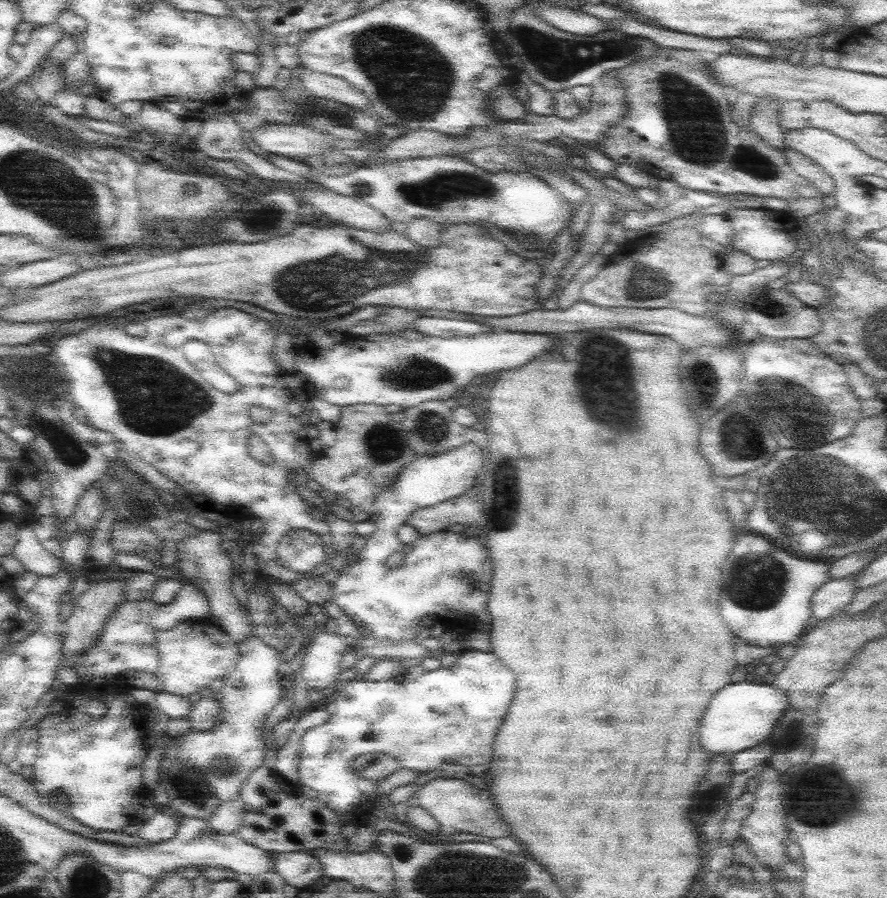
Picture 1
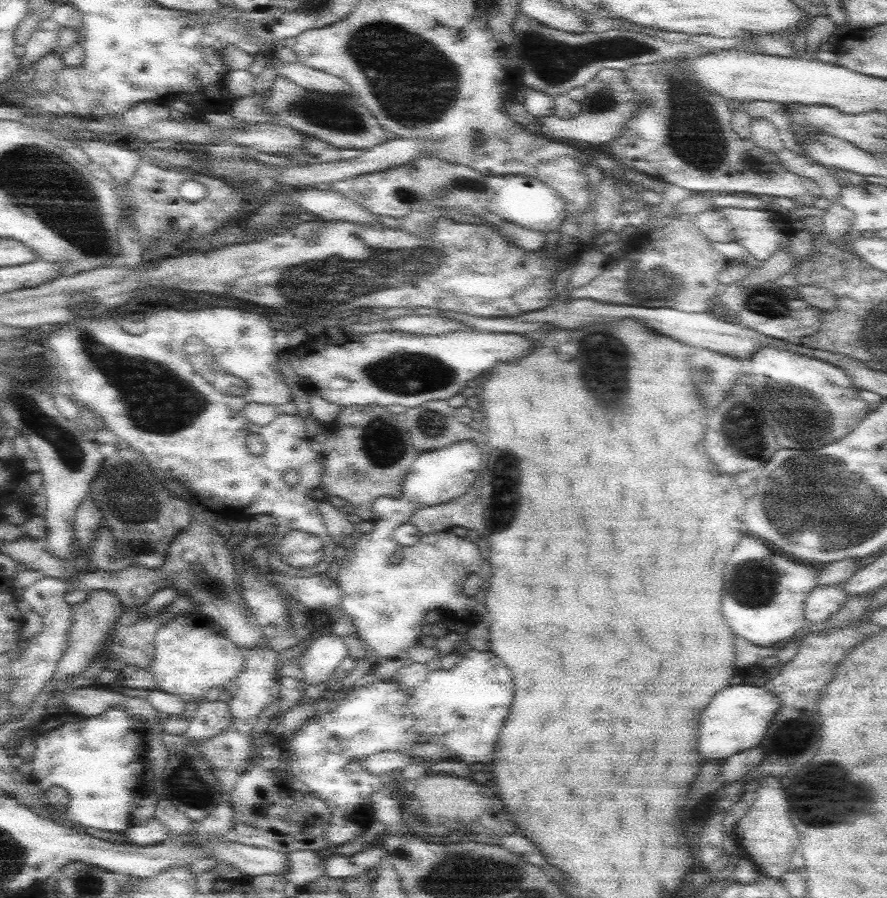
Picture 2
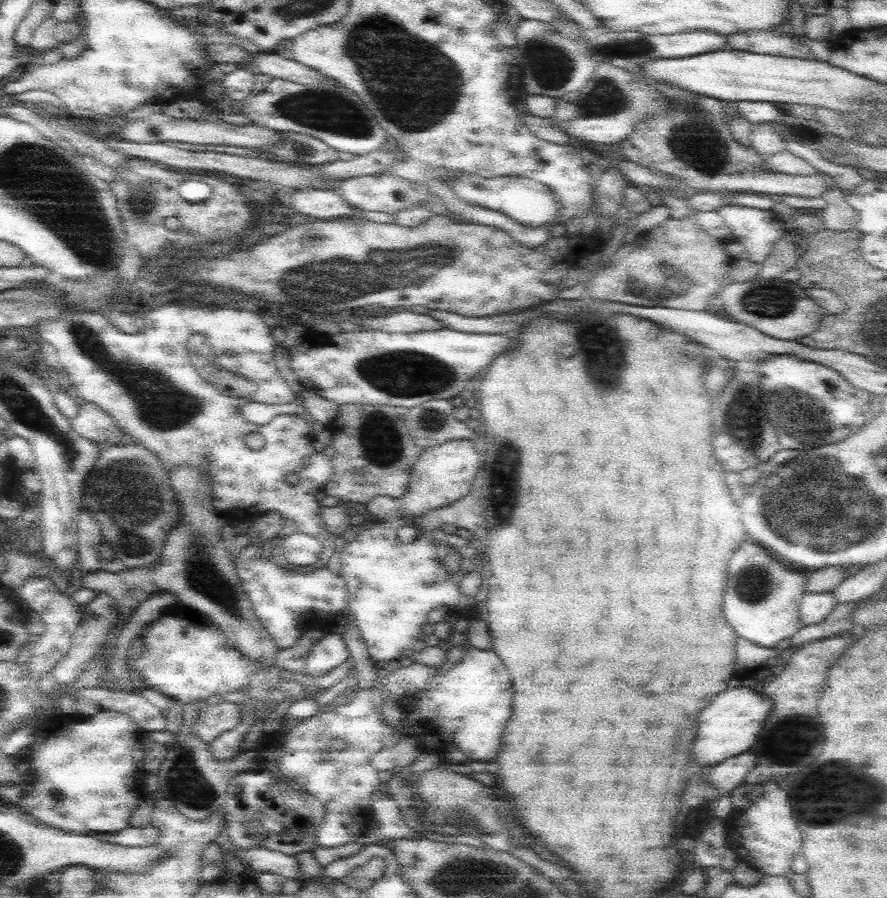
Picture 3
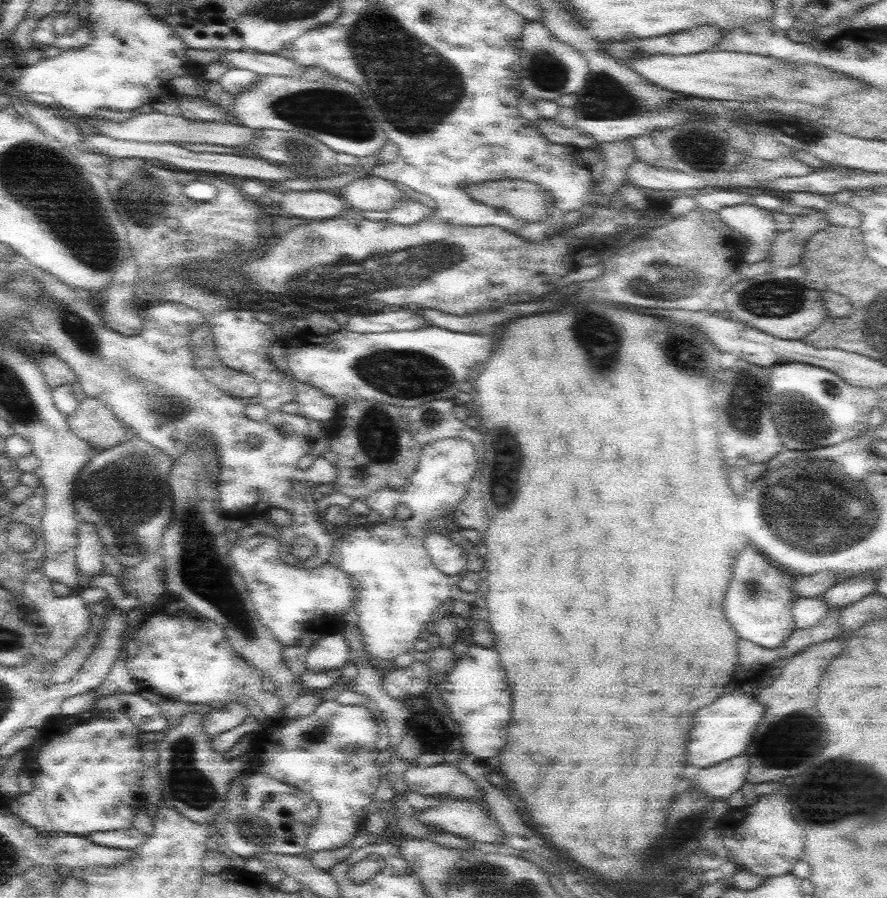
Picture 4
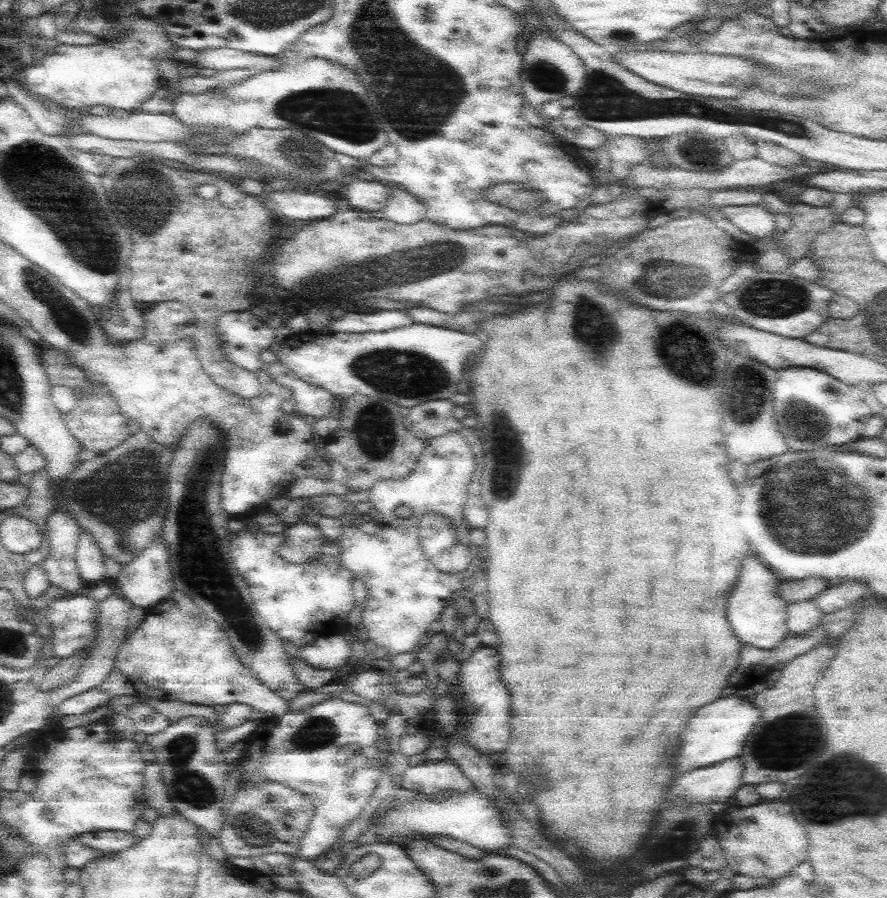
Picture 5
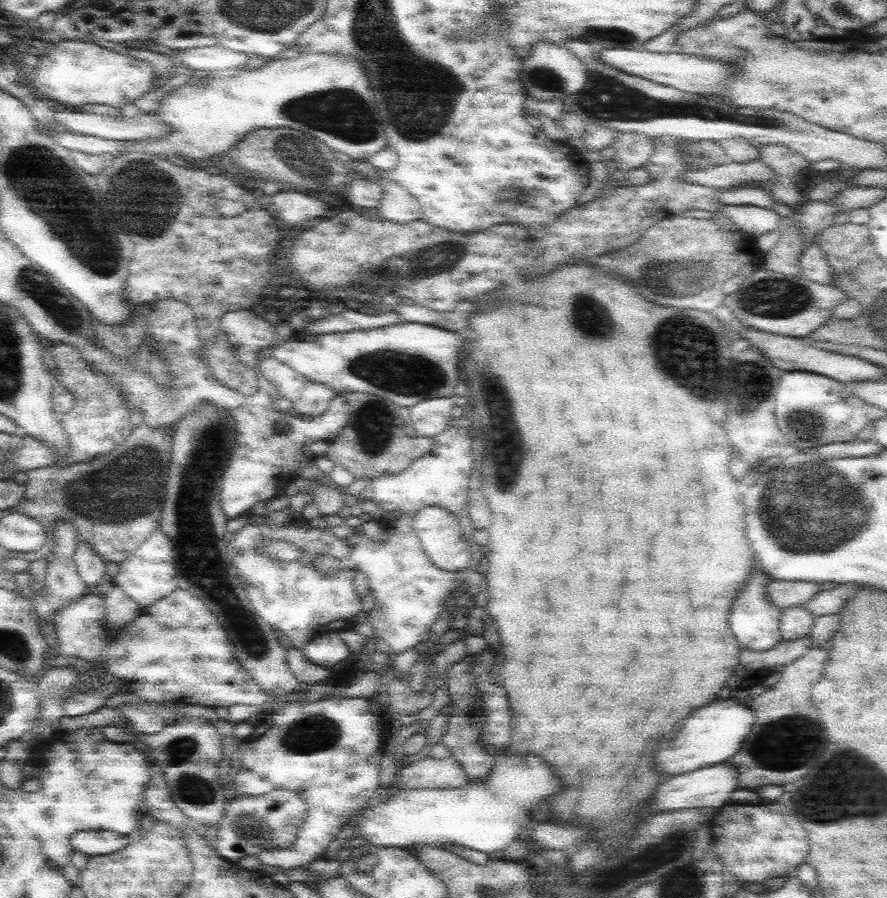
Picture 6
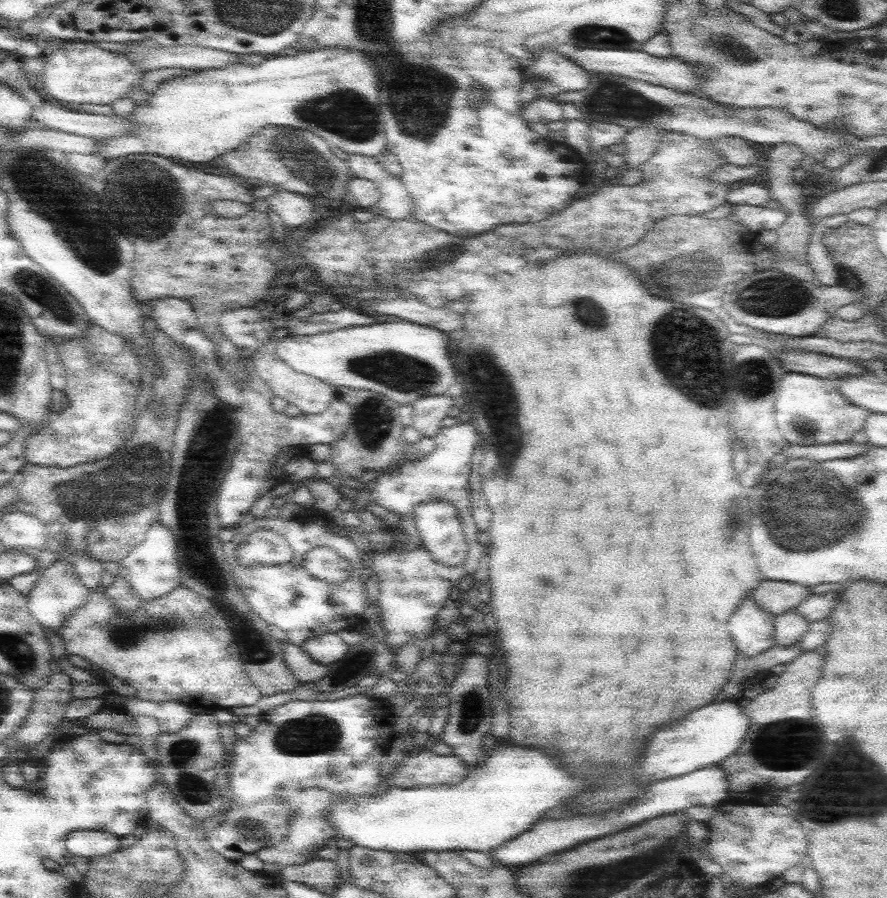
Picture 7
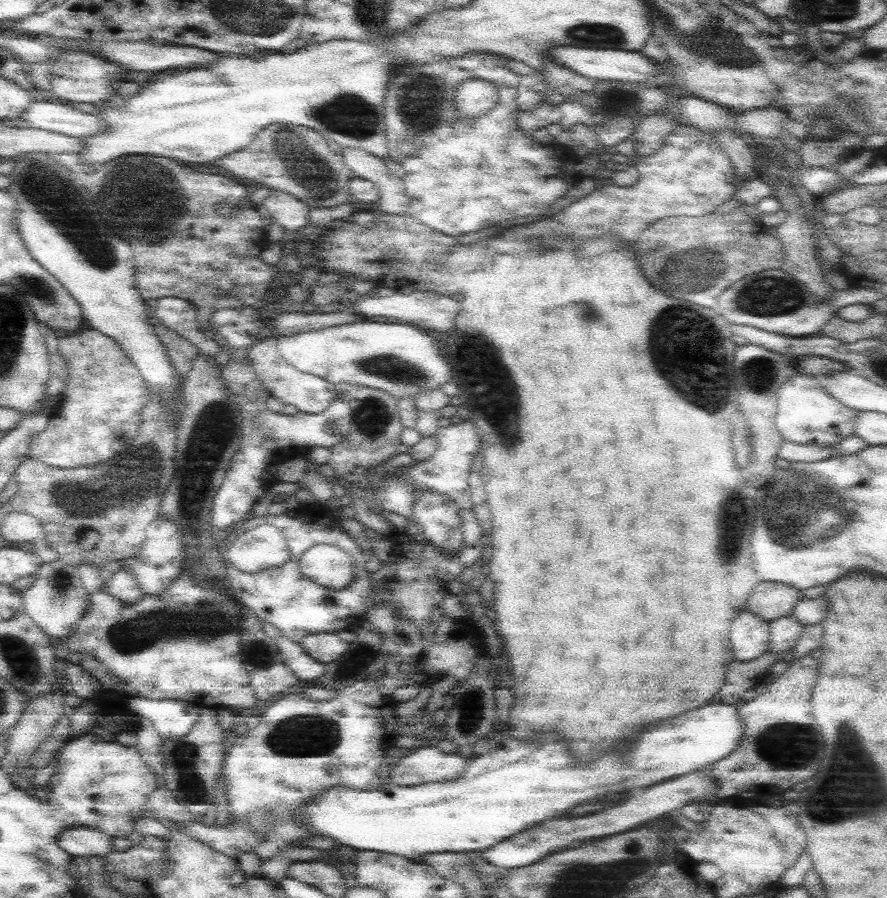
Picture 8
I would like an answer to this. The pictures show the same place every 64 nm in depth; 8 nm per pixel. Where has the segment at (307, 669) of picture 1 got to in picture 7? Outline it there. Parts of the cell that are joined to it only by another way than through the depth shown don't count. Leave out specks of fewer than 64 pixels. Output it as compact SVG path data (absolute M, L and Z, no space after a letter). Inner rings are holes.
M336 632L312 637L306 640L303 647L312 659L325 665L342 660L349 649L349 645Z

